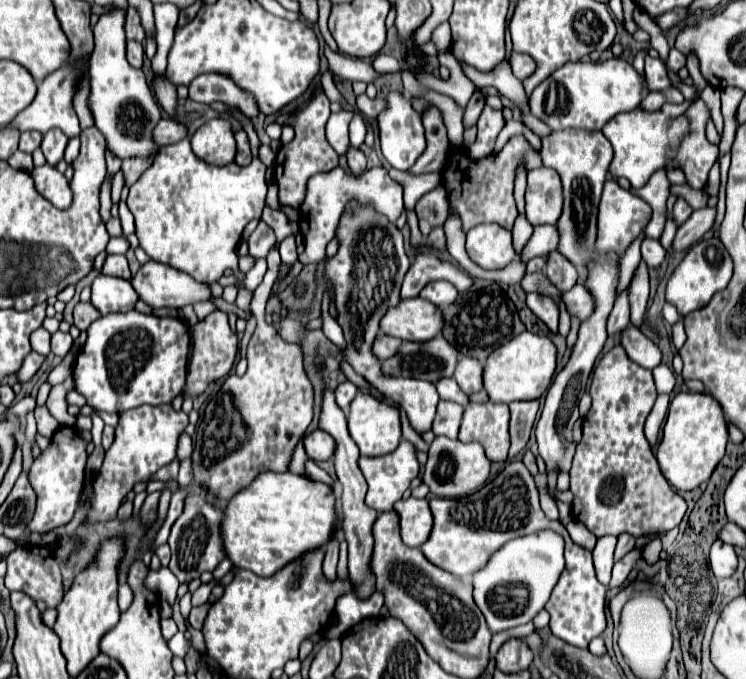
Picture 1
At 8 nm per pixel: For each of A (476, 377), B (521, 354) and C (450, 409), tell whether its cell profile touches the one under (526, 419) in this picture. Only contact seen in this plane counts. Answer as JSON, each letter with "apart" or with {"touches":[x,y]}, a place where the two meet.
{"A":"apart","B":{"touches":[523,400]},"C":"apart"}

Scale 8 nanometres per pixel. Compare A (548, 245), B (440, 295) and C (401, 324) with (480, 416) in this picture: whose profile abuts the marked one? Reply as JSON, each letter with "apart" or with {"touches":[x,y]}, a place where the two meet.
{"A":"apart","B":"apart","C":"apart"}

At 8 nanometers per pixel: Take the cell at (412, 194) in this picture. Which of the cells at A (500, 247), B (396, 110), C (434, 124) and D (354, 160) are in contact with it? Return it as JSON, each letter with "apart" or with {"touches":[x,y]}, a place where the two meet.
{"A":"apart","B":{"touches":[398,169]},"C":{"touches":[421,173]},"D":"apart"}

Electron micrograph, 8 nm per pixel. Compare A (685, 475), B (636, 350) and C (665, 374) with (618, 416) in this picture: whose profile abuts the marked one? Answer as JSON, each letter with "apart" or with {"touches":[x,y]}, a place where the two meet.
{"A":{"touches":[662,472]},"B":{"touches":[632,360]},"C":{"touches":[654,382]}}

